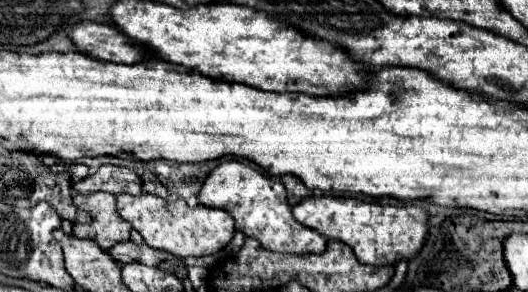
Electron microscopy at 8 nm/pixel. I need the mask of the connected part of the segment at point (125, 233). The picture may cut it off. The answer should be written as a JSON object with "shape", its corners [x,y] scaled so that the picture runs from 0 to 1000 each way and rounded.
{"shape":[[[184,654],[176,668],[142,668],[138,695],[172,736],[169,771],[142,764],[138,805],[180,825],[191,853],[210,853],[218,832],[244,825],[248,771],[237,764],[218,723],[218,668]]]}

